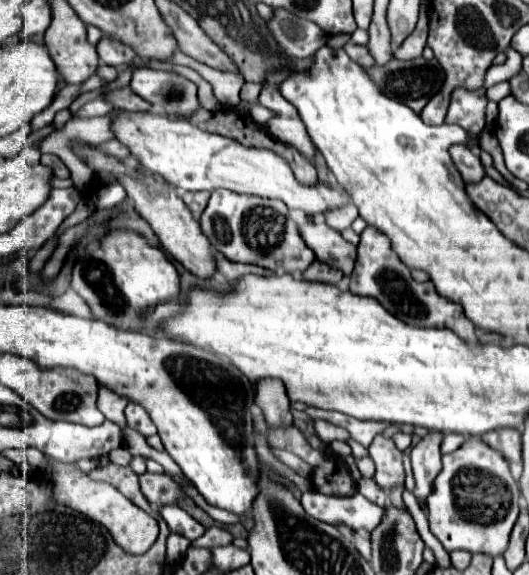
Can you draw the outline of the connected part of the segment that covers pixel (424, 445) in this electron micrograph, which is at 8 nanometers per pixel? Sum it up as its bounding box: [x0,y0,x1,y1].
[410,433,442,505]

